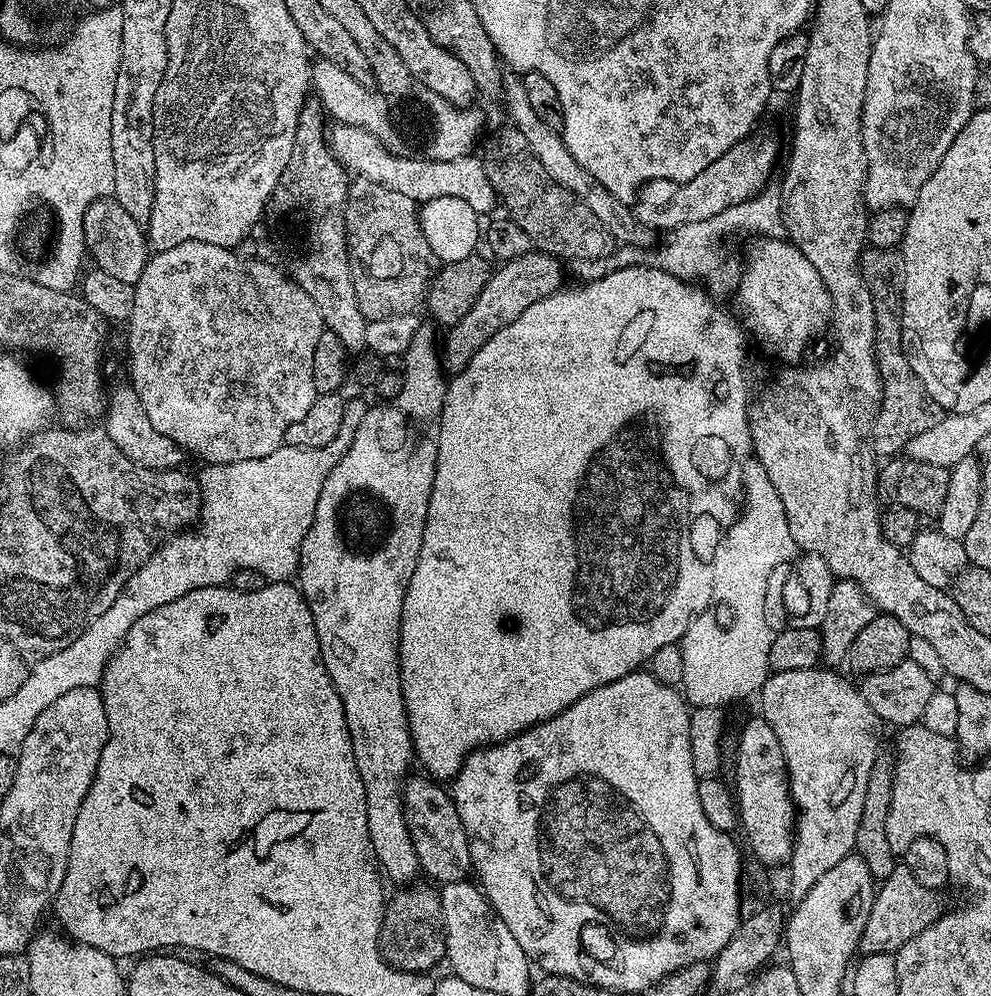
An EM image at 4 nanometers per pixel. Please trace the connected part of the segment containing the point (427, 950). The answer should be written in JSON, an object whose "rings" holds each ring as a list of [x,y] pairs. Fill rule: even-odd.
{"rings":[[[408,886],[396,897],[387,901],[384,909],[384,926],[380,930],[380,943],[384,959],[403,972],[427,973],[446,956],[444,919],[440,905],[440,893],[435,887],[416,888]]]}

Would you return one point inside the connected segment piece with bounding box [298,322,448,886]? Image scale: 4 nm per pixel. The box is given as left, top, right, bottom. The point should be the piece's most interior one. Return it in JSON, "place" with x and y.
{"place":[356,561]}

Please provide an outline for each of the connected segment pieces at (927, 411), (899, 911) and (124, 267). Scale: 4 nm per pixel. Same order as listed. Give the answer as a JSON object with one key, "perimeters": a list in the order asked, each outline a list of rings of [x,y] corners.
{"perimeters":[[[[869,247],[860,253],[860,273],[872,289],[876,311],[876,365],[880,368],[882,381],[882,403],[878,408],[880,421],[876,424],[876,436],[880,439],[878,452],[881,457],[892,458],[903,453],[915,436],[930,430],[930,426],[937,424],[946,413],[929,398],[902,351],[900,307],[904,297],[904,255],[891,248]]],[[[897,866],[890,874],[890,878],[879,881],[876,897],[872,899],[870,918],[866,922],[866,930],[860,939],[859,951],[864,956],[873,956],[887,952],[895,954],[910,938],[922,934],[922,930],[930,927],[942,915],[940,900],[933,889],[922,886],[914,874],[903,866]]],[[[114,198],[96,200],[85,212],[85,250],[91,263],[113,278],[136,285],[150,255],[150,245],[141,221],[130,218]]]]}

